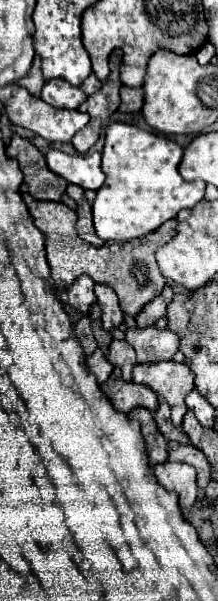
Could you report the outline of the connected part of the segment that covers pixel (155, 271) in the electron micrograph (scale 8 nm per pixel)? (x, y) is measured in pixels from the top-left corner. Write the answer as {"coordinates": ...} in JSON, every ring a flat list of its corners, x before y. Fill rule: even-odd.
{"coordinates":[[22,194,34,224,44,232,46,236,46,252,48,252,48,262,52,270,52,280,56,288,66,290,78,276,88,274,94,282,108,284,120,300,120,308,128,316,136,316,144,304,148,304,154,296,158,296,166,284,158,264,156,264,156,250,162,248,166,242,172,240,176,234,176,220,168,220,162,224,156,232,150,232,150,244,148,238,138,238,132,242,110,242,104,244,102,248,96,248,88,242,84,242,76,234,76,212,64,206,62,202,42,202,34,200,30,194]]}

